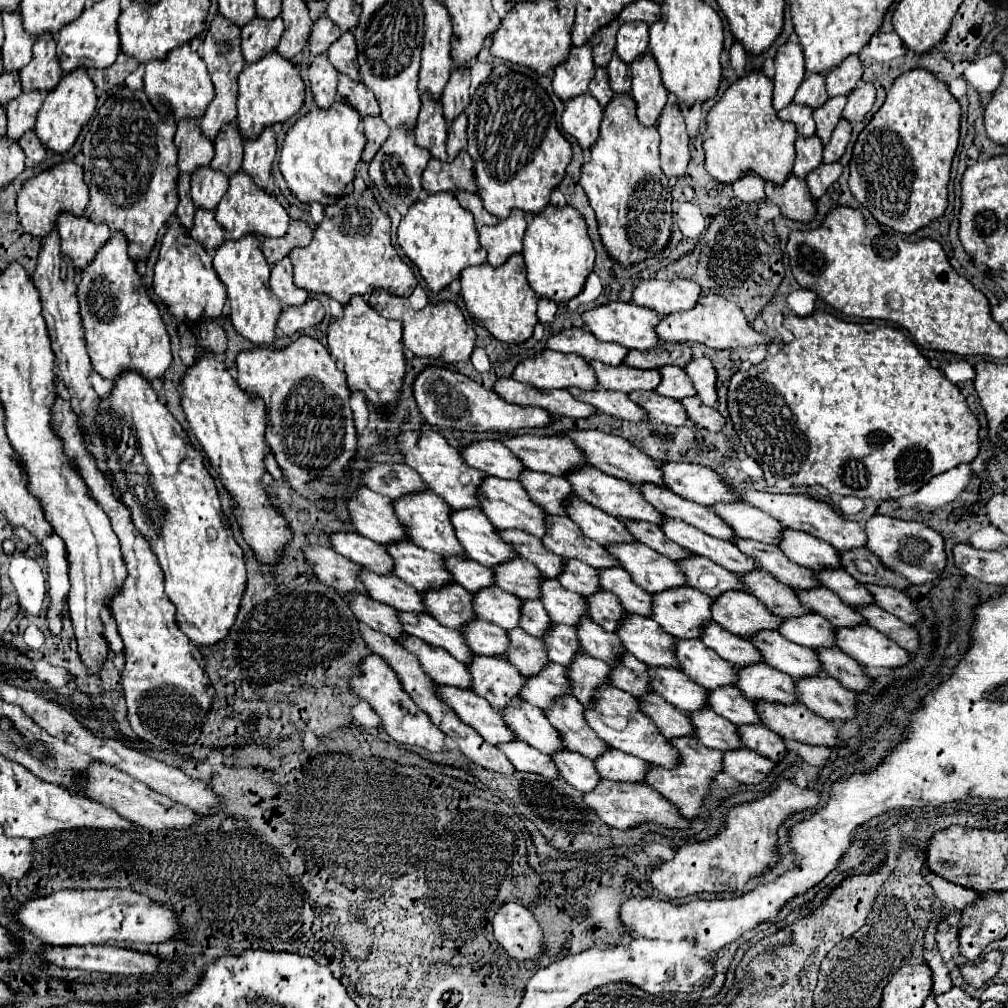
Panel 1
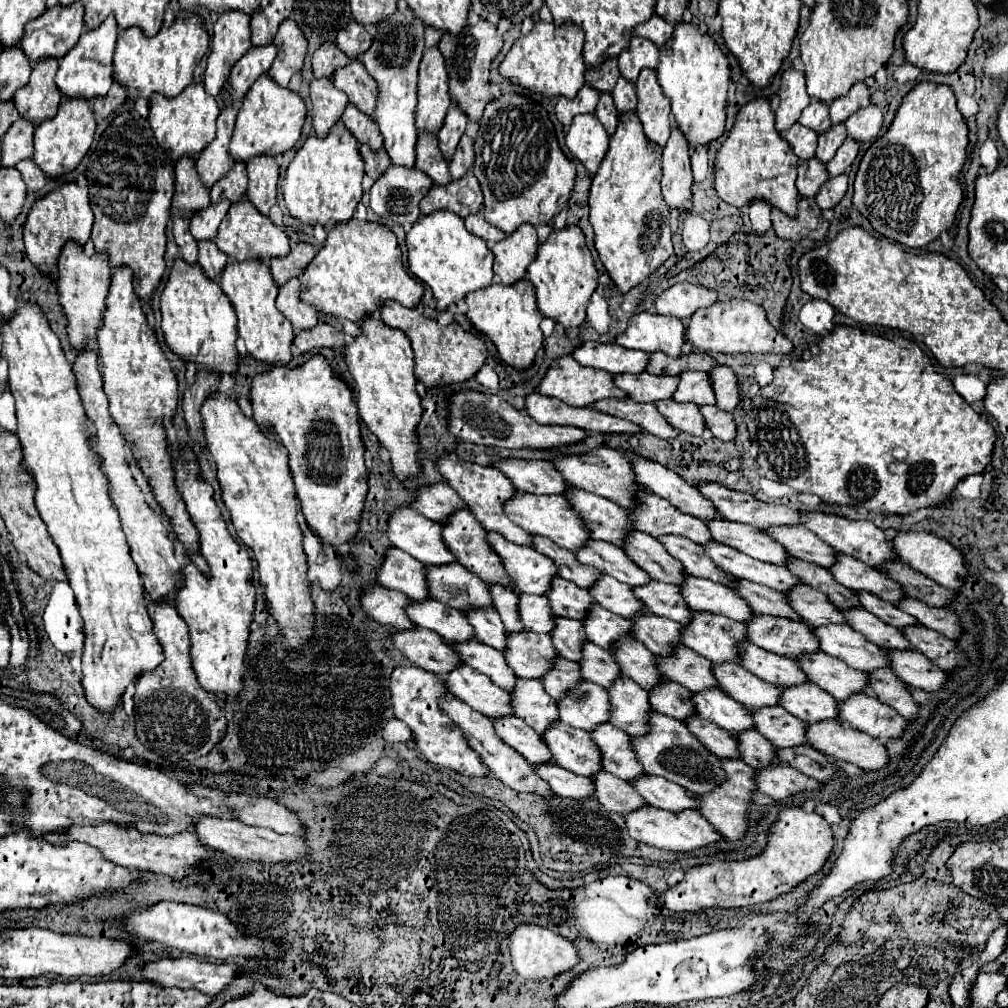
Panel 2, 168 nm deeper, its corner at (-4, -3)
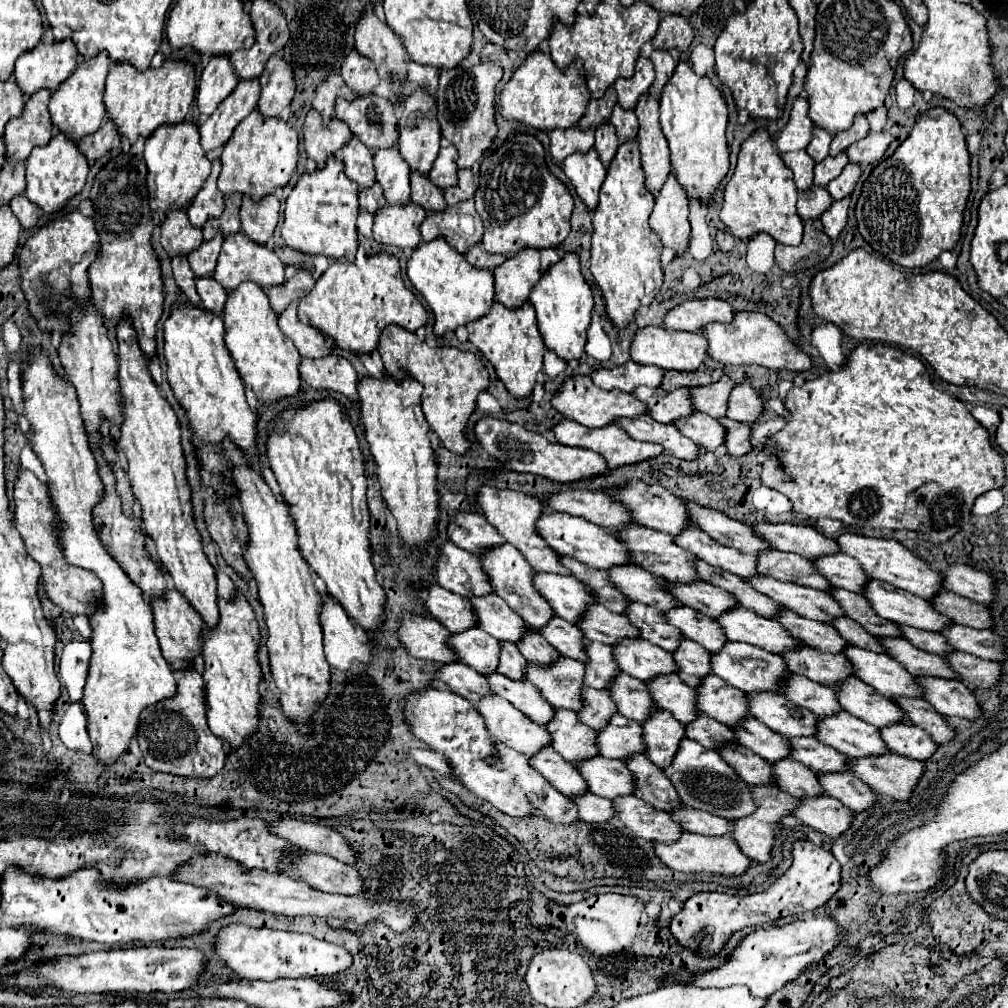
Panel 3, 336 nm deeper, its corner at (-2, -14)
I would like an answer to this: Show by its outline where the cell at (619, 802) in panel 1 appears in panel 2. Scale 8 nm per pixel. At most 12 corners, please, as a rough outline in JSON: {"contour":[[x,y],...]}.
{"contour":[[698,811],[626,815],[636,841],[690,851],[724,839]]}

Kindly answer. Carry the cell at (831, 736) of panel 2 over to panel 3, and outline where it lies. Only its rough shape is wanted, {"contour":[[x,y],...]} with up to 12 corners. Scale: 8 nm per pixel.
{"contour":[[892,752],[848,758],[874,792],[908,800],[924,762]]}

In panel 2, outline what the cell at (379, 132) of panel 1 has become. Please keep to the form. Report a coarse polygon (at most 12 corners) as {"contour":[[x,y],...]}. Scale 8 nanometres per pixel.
{"contour":[[366,145],[360,147],[364,171],[374,181],[388,169],[384,149],[372,153]]}

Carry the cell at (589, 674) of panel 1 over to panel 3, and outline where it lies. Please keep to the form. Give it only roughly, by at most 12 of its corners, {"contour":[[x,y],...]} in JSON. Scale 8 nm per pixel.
{"contour":[[656,708],[642,722],[646,758],[666,766],[682,722]]}

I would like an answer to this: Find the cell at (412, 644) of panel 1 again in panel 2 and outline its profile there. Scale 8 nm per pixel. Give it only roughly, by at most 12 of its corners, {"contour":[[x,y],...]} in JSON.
{"contour":[[468,665],[448,673],[460,701],[490,719],[514,715],[510,695]]}

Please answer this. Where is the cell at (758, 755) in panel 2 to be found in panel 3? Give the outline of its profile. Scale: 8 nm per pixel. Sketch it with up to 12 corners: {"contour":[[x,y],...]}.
{"contour":[[792,758],[772,762],[774,786],[790,796],[822,794],[814,772]]}

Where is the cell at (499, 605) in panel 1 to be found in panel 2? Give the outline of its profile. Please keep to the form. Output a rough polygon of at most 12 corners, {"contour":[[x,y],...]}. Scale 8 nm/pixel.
{"contour":[[520,595],[520,619],[550,633],[554,613],[546,597]]}

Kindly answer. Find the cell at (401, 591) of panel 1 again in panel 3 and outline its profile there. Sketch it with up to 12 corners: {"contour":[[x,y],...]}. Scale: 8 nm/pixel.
{"contour":[[468,628],[446,638],[458,660],[496,672],[498,640]]}

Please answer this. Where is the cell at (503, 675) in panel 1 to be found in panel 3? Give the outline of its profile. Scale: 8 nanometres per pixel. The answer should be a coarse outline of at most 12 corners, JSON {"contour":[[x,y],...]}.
{"contour":[[554,708],[552,748],[568,762],[598,754],[594,730]]}

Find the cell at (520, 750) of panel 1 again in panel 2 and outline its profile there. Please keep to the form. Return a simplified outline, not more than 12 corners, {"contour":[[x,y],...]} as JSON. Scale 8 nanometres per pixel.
{"contour":[[554,763],[536,765],[536,773],[560,797],[588,799],[594,785]]}

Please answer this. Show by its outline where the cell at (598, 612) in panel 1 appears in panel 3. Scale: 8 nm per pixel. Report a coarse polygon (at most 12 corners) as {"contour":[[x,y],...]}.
{"contour":[[682,638],[680,680],[692,688],[710,674],[710,652]]}

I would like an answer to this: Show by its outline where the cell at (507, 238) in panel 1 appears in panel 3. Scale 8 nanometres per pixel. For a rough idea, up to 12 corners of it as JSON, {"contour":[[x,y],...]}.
{"contour":[[522,248],[494,268],[496,300],[518,308],[542,272],[538,250]]}

